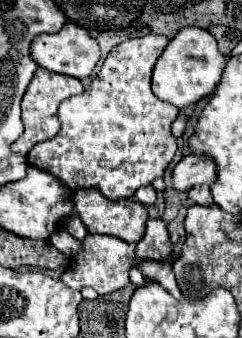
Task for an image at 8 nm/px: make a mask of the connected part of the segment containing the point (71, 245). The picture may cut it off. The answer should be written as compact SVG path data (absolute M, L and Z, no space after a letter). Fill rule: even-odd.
M65 228L55 230L55 234L49 236L49 242L51 242L59 252L63 252L63 254L67 254L67 256L79 252L79 246L81 246L81 242L73 240Z

